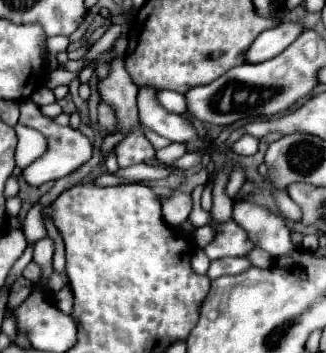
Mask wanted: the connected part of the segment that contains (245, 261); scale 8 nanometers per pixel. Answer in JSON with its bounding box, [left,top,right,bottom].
[207,256,251,280]

